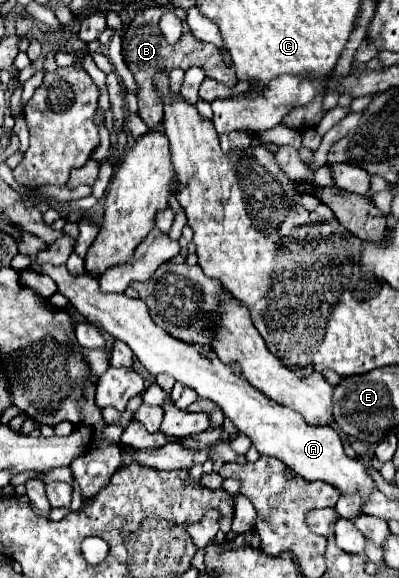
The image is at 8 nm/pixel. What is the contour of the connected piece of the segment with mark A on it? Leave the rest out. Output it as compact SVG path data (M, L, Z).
M21 232L21 238L17 240L17 250L19 254L31 258L31 268L35 272L47 274L53 278L53 282L57 284L57 292L63 294L69 300L69 304L79 314L85 316L87 322L99 326L101 330L111 334L115 340L125 342L133 350L137 360L153 376L169 374L183 386L193 388L201 398L209 398L215 404L219 404L225 416L239 428L239 432L245 432L251 438L259 454L279 458L303 478L309 478L311 482L313 480L329 482L335 488L339 488L339 492L343 494L359 490L363 496L363 502L367 502L375 484L367 476L365 464L361 460L345 456L341 438L335 428L311 426L301 418L299 412L273 402L271 398L261 394L257 388L247 384L237 364L223 364L211 346L187 344L173 338L151 320L145 302L141 302L139 298L133 300L133 298L127 298L125 294L105 294L99 290L97 278L91 278L89 274L75 276L67 270L67 266L53 266L53 264L37 266L37 254L39 250L47 250L47 244L41 238L35 238L35 234Z

